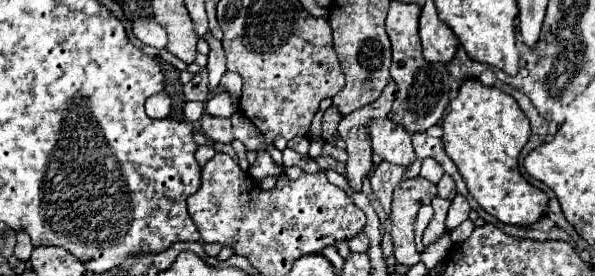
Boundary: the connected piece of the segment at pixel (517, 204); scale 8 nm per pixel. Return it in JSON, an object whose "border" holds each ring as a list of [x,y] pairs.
{"border":[[[477,78],[467,80],[461,88],[455,100],[449,104],[449,112],[443,118],[443,144],[445,152],[451,156],[451,160],[457,164],[469,192],[479,202],[483,210],[487,210],[491,216],[501,220],[503,224],[513,226],[531,226],[541,220],[541,216],[547,212],[549,196],[541,192],[539,188],[531,186],[519,172],[519,154],[523,146],[527,144],[531,136],[529,120],[525,118],[523,110],[517,106],[515,98],[505,94],[503,90],[495,86],[485,86]]]}

